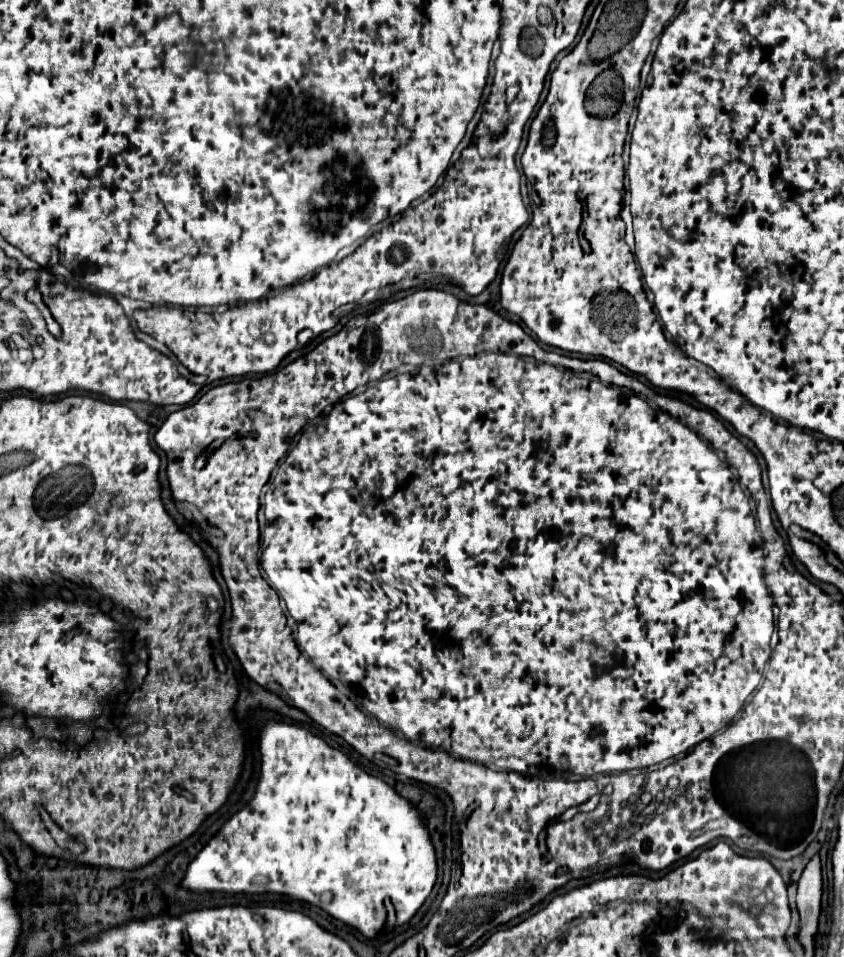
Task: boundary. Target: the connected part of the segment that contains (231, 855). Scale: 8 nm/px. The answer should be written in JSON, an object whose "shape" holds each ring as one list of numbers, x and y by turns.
{"shape":[[267,722,261,728,261,736,259,736,259,748,263,754,263,770,261,770,261,778,257,784,257,794,253,798,251,804,247,804,239,814,235,814,227,826,221,830,221,834,209,842,199,854,197,858,189,864,189,870,185,874,183,880,183,888,187,890,195,890,195,892,279,892,279,894,287,894,293,898,301,898,309,904,321,906,325,912,329,912,331,916,347,922,349,926,357,928,363,936,373,938,375,934,379,934,380,925,384,924,384,902,383,898,391,898,395,910,397,910,397,924,405,924,425,902,425,898,431,894,433,884,437,880,437,862,435,862,435,850,427,832,425,822,421,820,417,808,413,804,409,804,403,796,399,796,389,784,385,784,383,780,365,774,359,766,355,766,343,752,331,748,329,744,325,744,321,738,313,736,309,730,299,728,295,724,285,724,285,722]]}

